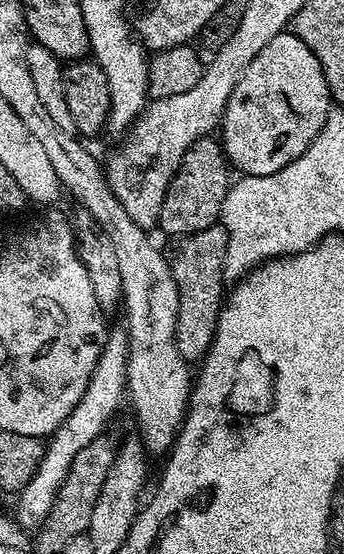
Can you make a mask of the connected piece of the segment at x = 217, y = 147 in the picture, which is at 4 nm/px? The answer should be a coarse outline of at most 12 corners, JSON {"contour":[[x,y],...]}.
{"contour":[[216,138],[195,141],[163,197],[172,237],[218,226],[231,168]]}

